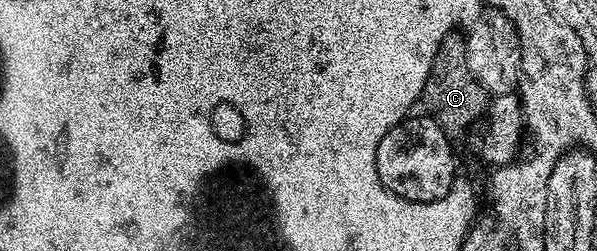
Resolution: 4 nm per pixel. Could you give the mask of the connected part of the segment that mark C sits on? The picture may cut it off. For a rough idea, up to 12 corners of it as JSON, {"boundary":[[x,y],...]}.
{"boundary":[[447,33],[422,102],[445,131],[471,126],[490,97],[465,67],[465,38]]}

